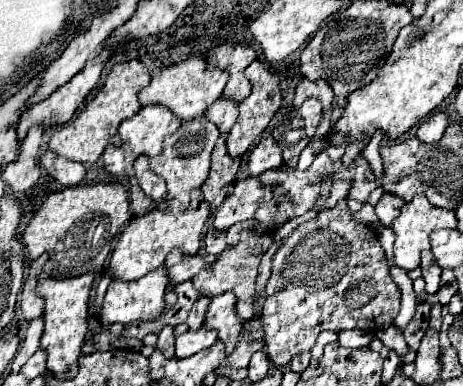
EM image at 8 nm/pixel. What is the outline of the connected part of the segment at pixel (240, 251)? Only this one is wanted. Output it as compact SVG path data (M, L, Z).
M326 179L326 181L322 183L322 195L318 197L316 205L314 205L308 213L304 213L302 217L296 217L296 219L292 219L292 221L286 221L276 233L264 235L264 233L256 233L256 231L242 231L242 239L240 239L240 243L238 243L236 247L228 247L228 249L222 253L222 257L220 257L210 269L200 271L200 273L192 279L194 287L196 287L202 295L206 295L206 297L216 297L216 295L222 295L224 291L236 293L236 295L238 295L238 315L240 315L242 319L246 319L246 321L254 319L254 315L256 315L256 311L254 311L254 303L256 303L256 277L258 277L258 265L260 265L264 253L270 249L272 243L282 241L282 239L284 239L290 231L294 231L300 223L304 223L304 221L308 221L308 219L312 219L312 217L318 215L316 209L318 209L318 207L324 203L324 199L328 197L328 191L330 191L332 181L334 181L334 179Z

